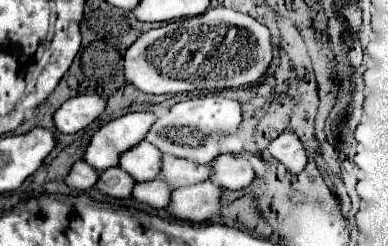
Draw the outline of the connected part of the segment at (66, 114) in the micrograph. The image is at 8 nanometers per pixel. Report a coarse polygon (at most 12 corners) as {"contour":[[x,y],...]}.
{"contour":[[77,95],[53,113],[61,133],[77,133],[95,121],[105,101]]}

